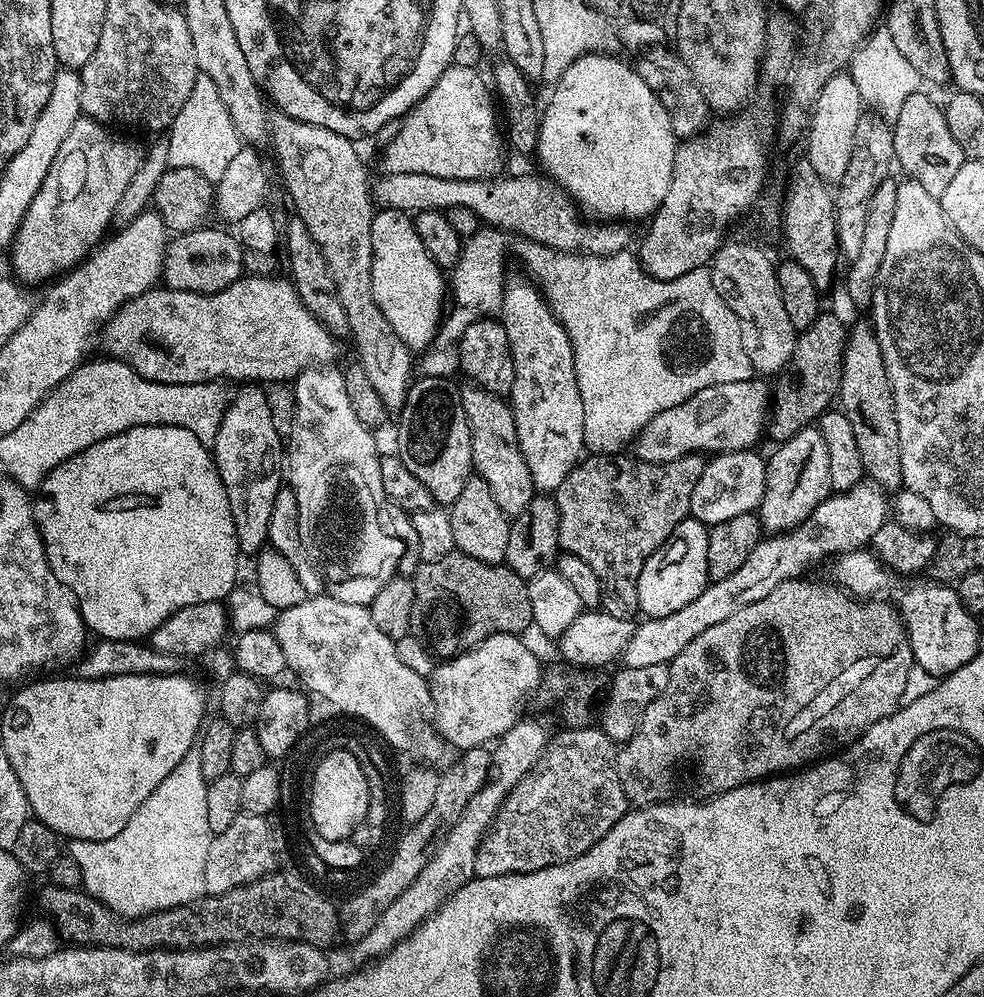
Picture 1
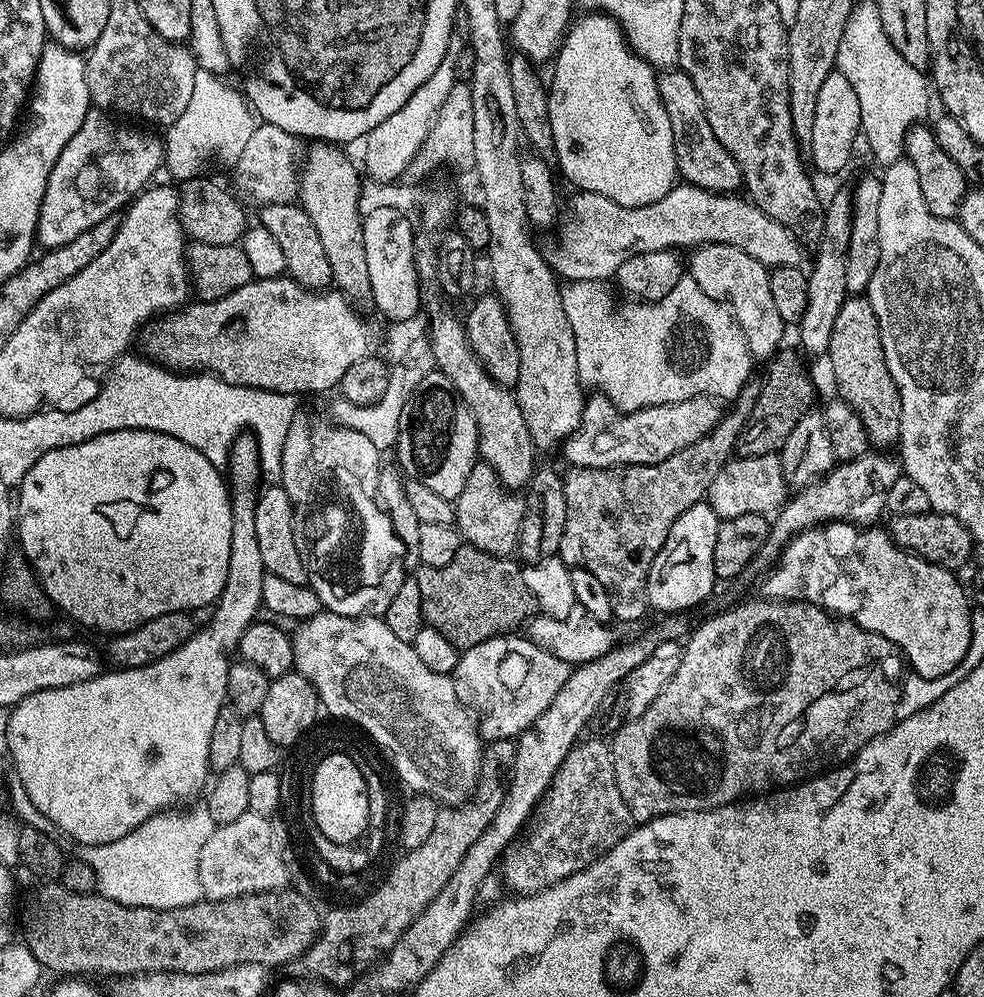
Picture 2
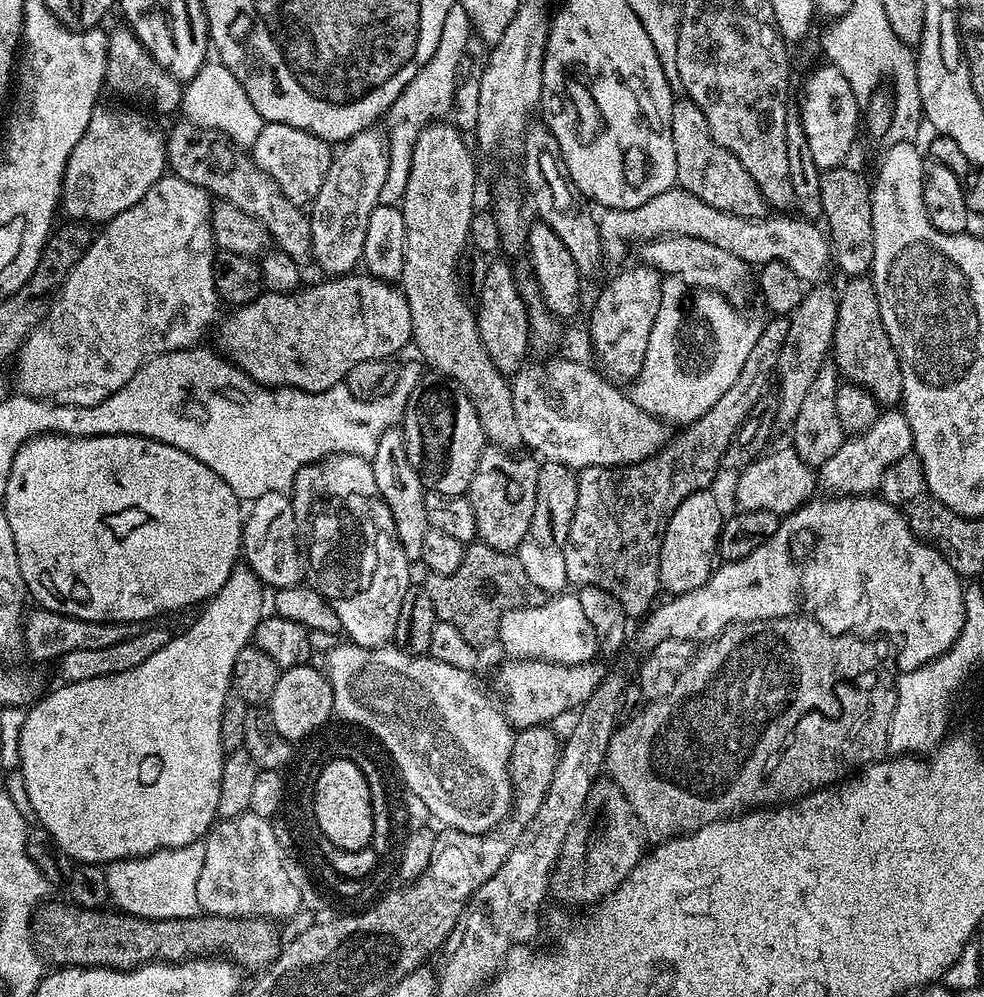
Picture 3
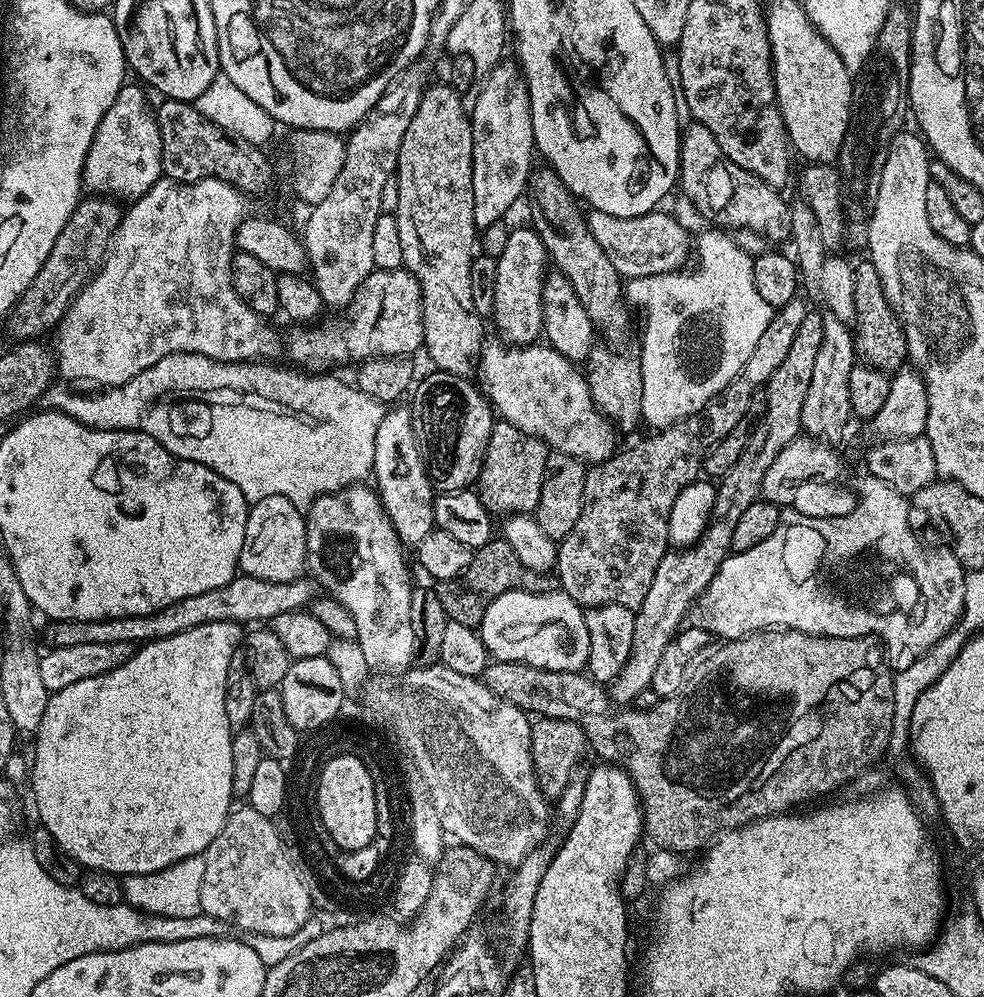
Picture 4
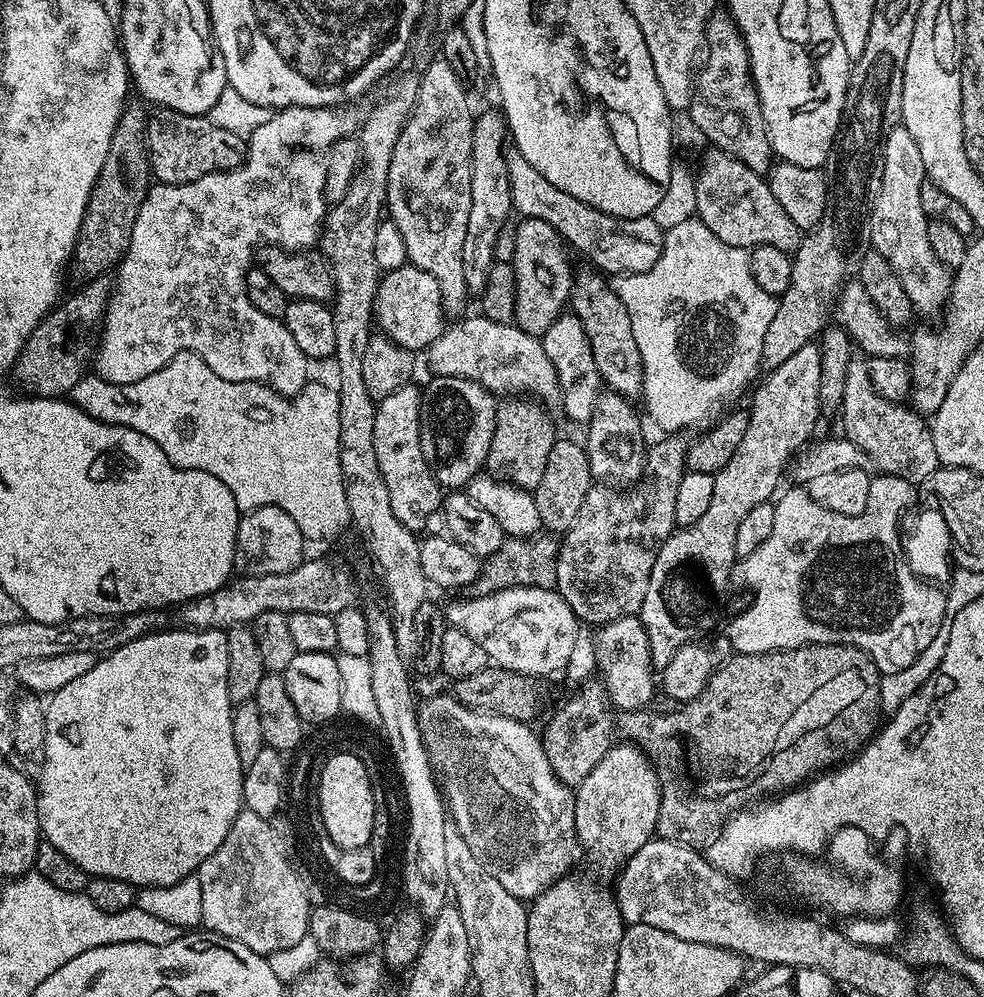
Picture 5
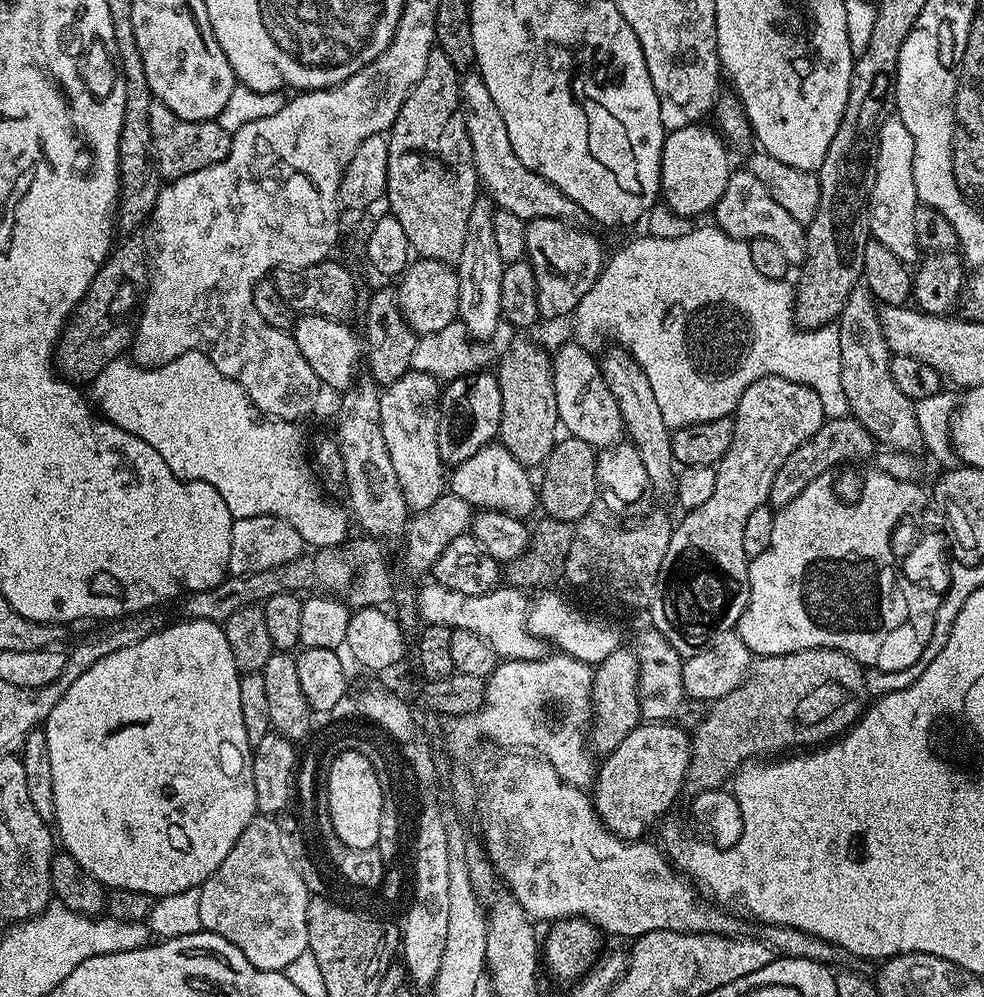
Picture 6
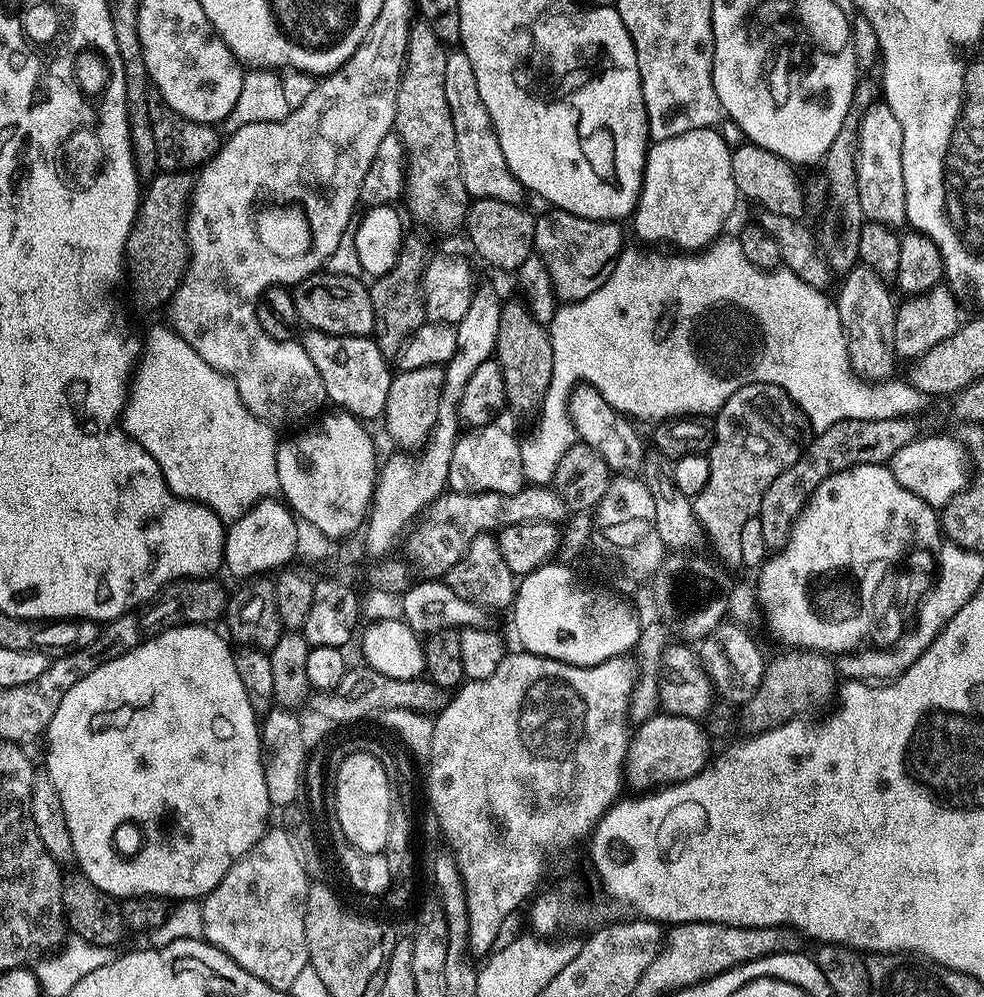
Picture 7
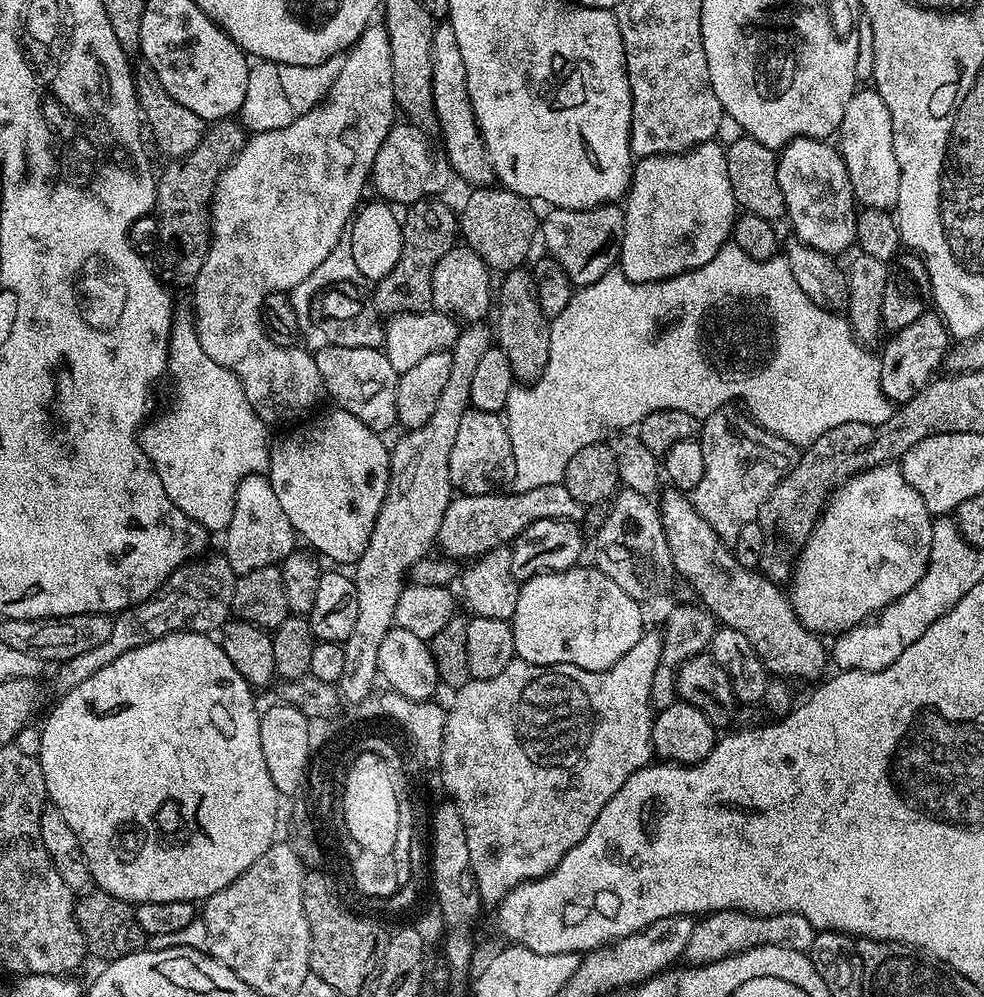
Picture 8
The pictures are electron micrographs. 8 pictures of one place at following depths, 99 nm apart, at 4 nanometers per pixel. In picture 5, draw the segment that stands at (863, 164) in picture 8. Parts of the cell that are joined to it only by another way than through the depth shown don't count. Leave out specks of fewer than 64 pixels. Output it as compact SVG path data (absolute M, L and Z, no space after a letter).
M902 126L887 129L884 138L884 165L882 166L882 186L878 190L878 198L872 207L870 218L871 247L894 266L894 274L902 280L906 290L906 298L912 303L917 313L928 312L932 308L932 300L947 301L952 290L953 273L934 254L930 247L930 238L926 238L929 215L922 210L920 188L925 182L922 153L918 150L918 142Z

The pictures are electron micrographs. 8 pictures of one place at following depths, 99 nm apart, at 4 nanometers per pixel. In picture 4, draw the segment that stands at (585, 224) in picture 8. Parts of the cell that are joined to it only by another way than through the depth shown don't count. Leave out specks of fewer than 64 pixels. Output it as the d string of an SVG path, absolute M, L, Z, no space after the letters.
M513 227L506 238L506 246L502 254L496 257L496 273L494 274L494 306L490 317L491 323L496 323L496 328L501 332L503 339L513 346L535 344L541 339L544 330L544 311L542 310L542 290L544 278L549 271L550 261L548 252L539 231L532 228Z

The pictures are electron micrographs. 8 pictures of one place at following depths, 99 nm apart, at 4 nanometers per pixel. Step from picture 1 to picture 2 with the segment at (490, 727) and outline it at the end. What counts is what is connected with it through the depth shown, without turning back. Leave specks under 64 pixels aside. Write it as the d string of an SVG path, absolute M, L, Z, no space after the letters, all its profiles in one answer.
M509 634L463 649L454 676L476 699L480 735L491 742L519 738L554 702L573 669L573 665L554 658L554 654L542 650L527 635Z

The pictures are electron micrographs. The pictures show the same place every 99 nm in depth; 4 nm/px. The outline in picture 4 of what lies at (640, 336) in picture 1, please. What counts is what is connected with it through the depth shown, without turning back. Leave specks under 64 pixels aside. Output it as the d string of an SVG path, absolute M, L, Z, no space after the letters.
M716 226L709 227L709 229L709 232L695 237L694 264L696 260L696 268L689 267L687 270L649 276L646 280L646 285L648 284L648 325L644 328L644 345L641 346L640 352L638 351L638 359L642 370L642 420L645 425L649 424L649 429L652 430L668 428L670 425L684 420L690 414L702 410L702 406L706 406L706 402L710 402L710 398L717 396L736 377L738 370L742 370L742 366L746 366L746 361L754 351L754 346L757 344L762 330L766 330L774 311L758 295L758 290L754 286L754 266L750 253L738 247L735 239L727 231Z

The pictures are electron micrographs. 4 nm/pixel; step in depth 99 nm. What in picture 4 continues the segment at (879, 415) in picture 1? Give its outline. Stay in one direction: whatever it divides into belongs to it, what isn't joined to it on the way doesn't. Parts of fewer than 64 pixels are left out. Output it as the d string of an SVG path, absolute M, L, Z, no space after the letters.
M864 258L861 264L855 265L855 270L854 339L856 341L856 355L871 368L895 374L905 367L908 360L906 334L886 298L886 290L882 290L882 278L878 278L878 270L874 270L871 259Z

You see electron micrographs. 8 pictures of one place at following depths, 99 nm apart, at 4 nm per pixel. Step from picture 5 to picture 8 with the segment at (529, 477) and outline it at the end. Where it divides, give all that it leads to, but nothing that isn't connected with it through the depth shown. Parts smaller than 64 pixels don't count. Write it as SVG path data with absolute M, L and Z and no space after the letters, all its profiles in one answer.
M521 266L512 272L503 273L498 284L498 299L495 301L496 324L494 336L498 347L510 358L513 377L520 382L534 382L546 370L550 358L549 317L542 314L538 302L538 290L532 280L532 273Z

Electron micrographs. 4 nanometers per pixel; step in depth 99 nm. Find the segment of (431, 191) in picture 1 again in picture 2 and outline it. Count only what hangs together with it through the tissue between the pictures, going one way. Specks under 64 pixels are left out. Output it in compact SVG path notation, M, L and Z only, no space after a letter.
M680 182L673 186L662 198L658 198L658 202L650 202L646 206L634 206L633 208L622 206L602 194L580 190L575 195L576 197L568 204L568 217L565 218L564 225L562 225L563 220L559 225L559 228L561 227L560 241L552 249L547 249L546 252L548 265L552 267L552 271L556 273L557 277L564 282L571 282L573 280L599 280L601 282L608 282L608 280L611 281L615 277L616 271L622 266L622 262L626 262L638 254L650 254L654 250L685 250L684 248L689 247L688 249L691 249L693 246L702 244L729 244L730 246L738 246L738 250L746 250L746 254L750 254L750 258L758 258L758 262L767 264L769 269L781 268L782 266L795 268L801 263L800 259L804 256L805 245L802 243L800 237L794 235L786 226L782 226L782 222L774 222L774 218L770 218L770 214L762 214L762 210L758 210L758 206L752 203L751 200L747 198L741 198L739 200L739 195L736 194L707 192L705 188L695 188L692 184Z

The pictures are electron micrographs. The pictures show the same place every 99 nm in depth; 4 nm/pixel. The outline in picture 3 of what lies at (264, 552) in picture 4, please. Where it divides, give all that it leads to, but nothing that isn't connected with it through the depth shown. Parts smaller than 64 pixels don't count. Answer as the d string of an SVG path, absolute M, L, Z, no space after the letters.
M267 492L262 498L251 501L244 517L242 560L254 570L260 583L269 589L295 588L305 579L306 565L296 534L296 519L291 499L282 492Z

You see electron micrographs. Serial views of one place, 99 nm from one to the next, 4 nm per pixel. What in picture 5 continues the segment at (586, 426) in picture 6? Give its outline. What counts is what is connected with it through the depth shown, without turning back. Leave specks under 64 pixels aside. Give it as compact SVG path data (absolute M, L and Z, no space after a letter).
M562 314L546 330L542 338L544 353L556 371L556 381L560 387L559 403L564 403L564 412L580 426L587 425L588 419L596 413L596 403L602 391L602 381L598 374L598 366L594 366L594 354L590 350L590 338L586 338L586 330L582 322L574 314Z

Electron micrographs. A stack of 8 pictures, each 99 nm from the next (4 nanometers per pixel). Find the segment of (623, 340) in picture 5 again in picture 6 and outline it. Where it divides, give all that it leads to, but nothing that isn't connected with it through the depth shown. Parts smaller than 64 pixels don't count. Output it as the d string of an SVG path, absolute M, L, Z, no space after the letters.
M620 346L612 347L616 348L599 357L600 369L606 378L606 386L610 386L610 394L614 394L614 402L618 402L627 439L638 450L642 466L646 466L649 489L660 496L675 497L678 465L672 449L672 432L666 422L662 422L662 410L654 398L654 390L650 390L650 378L646 378L642 366L638 366L627 350Z

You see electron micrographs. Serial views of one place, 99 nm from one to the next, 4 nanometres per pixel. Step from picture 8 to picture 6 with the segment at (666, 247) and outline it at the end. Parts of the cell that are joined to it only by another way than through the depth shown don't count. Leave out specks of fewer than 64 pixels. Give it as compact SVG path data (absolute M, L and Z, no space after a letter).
M698 123L682 130L674 130L663 137L660 145L662 200L680 216L696 216L699 212L711 213L718 198L722 198L722 190L726 188L730 175L729 149L725 141L711 127L704 127L703 123Z

